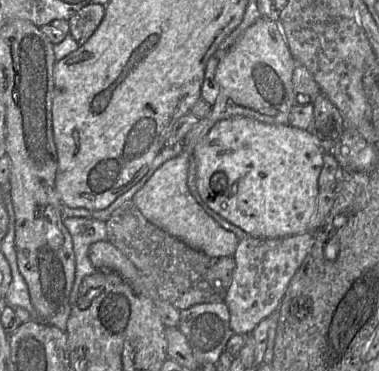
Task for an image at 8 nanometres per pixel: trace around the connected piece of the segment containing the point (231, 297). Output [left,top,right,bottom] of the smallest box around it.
[224,232,311,334]

